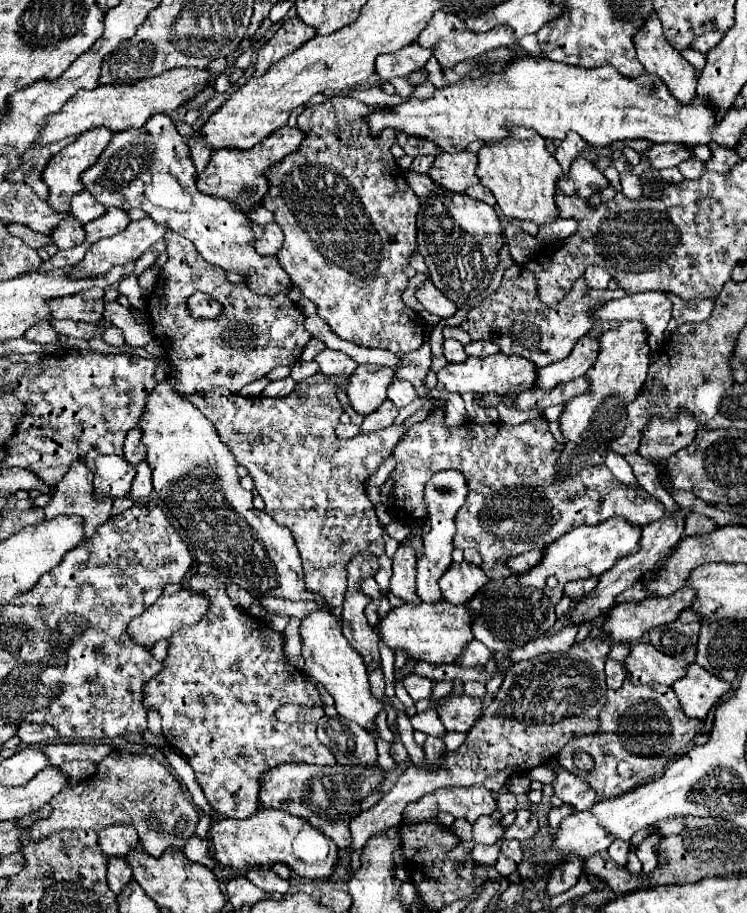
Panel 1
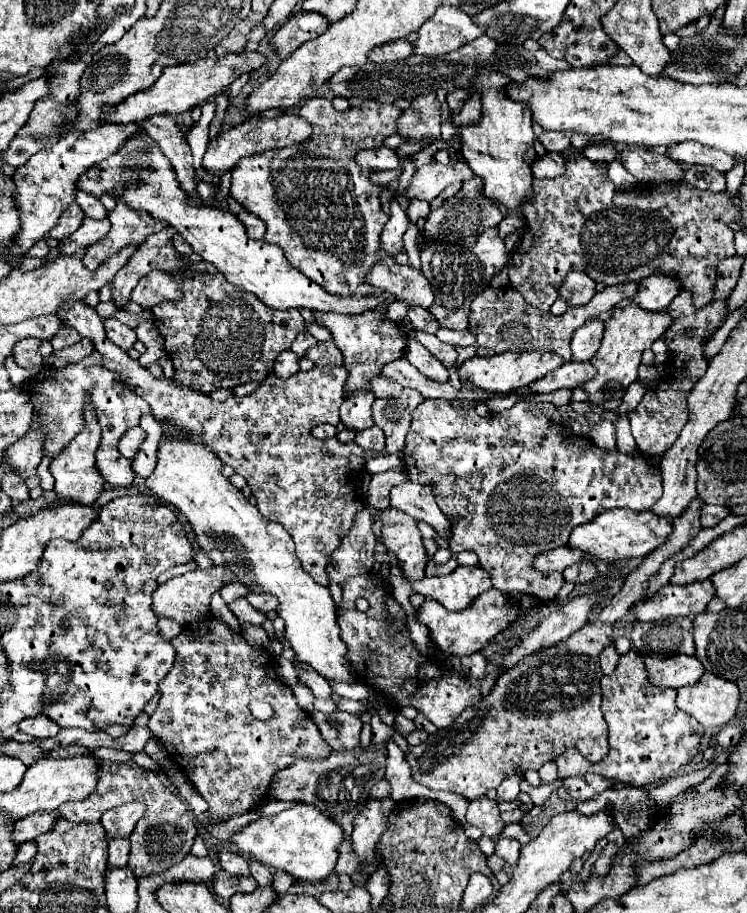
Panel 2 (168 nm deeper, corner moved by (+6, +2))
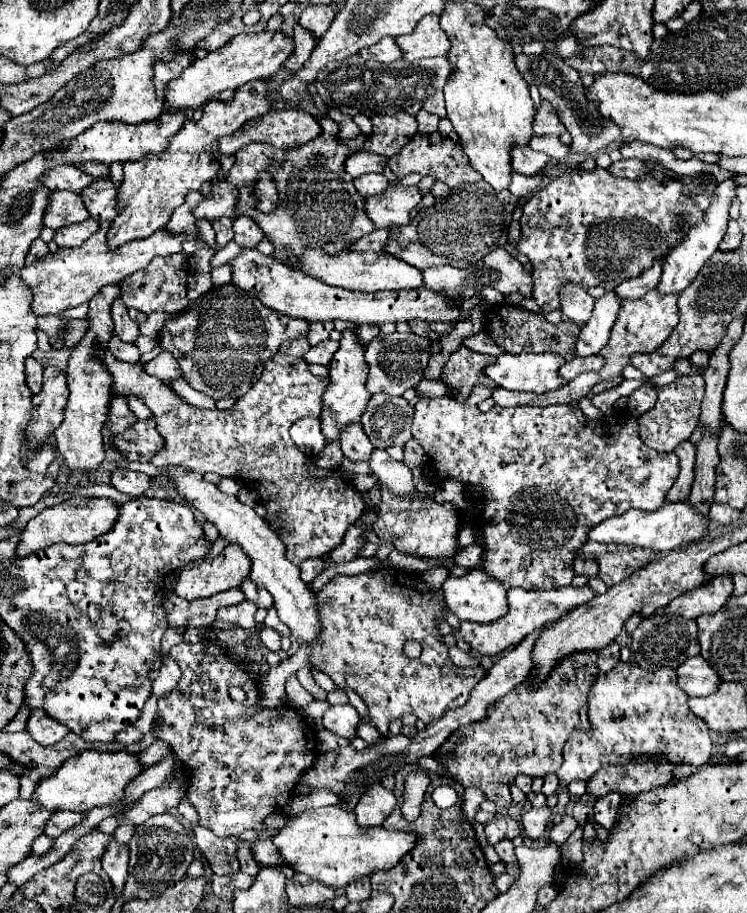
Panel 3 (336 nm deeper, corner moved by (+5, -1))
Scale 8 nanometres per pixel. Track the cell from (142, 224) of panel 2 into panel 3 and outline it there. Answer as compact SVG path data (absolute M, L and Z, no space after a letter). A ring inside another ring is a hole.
M261 79L261 81L251 81L249 85L243 85L233 93L231 101L209 101L205 105L205 113L199 121L185 121L181 133L171 141L171 145L159 153L159 155L149 155L139 161L129 161L125 163L123 171L123 185L119 191L117 199L117 209L119 215L115 217L107 239L111 247L121 247L127 241L135 239L145 239L157 229L165 227L173 209L179 207L185 201L185 195L191 191L201 191L203 183L215 181L219 163L213 161L213 143L223 137L231 135L245 121L251 117L259 117L269 113L273 99L271 99L271 89L269 89L271 79Z

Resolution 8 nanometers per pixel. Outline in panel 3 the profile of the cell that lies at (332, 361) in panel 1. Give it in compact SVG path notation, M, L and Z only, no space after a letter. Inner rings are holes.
M327 339L327 341L311 347L303 357L305 357L307 363L319 363L319 365L325 365L325 367L327 367L329 361L331 361L331 357L333 357L333 353L335 353L337 349L339 349L339 341Z

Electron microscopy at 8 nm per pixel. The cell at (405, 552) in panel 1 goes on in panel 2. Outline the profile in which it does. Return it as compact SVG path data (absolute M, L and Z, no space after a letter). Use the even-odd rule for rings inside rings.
M388 508L382 514L382 522L382 542L388 550L394 550L402 576L412 582L424 578L424 562L428 562L428 556L416 520L404 512Z

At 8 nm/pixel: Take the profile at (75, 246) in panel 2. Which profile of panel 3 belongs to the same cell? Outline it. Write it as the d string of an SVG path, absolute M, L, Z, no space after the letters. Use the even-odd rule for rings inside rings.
M89 217L89 219L83 221L83 223L69 225L69 227L65 227L65 229L57 229L53 241L55 241L59 247L79 247L79 245L83 245L95 231L97 231L97 221L95 221L93 217Z

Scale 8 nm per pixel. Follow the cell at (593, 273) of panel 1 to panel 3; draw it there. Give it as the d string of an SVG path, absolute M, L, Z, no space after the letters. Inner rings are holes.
M565 285L561 289L561 313L577 325L585 325L591 319L595 299L577 285Z

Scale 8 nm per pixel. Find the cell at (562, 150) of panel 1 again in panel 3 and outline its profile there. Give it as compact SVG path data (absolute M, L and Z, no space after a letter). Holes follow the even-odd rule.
M541 101L537 113L535 113L535 121L533 121L533 131L539 135L561 135L565 131L565 127L561 125L555 109L551 107L549 101Z

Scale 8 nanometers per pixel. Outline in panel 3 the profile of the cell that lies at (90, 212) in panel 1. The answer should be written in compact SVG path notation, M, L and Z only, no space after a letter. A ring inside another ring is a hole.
M113 179L93 181L89 187L83 189L83 201L93 219L107 219L113 221L117 217L117 193L119 187L113 183Z

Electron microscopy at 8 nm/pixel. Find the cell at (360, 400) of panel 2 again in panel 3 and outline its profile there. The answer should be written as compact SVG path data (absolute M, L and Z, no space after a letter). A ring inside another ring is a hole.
M349 425L345 433L341 433L341 449L349 461L369 461L373 445L361 433L361 425Z

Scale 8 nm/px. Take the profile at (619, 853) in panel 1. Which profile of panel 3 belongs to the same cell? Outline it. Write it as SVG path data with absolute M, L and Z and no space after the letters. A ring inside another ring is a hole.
M611 791L603 797L599 797L595 801L595 821L601 823L603 827L611 829L613 821L617 821L617 809L619 809L621 801L623 801L623 795L617 791Z

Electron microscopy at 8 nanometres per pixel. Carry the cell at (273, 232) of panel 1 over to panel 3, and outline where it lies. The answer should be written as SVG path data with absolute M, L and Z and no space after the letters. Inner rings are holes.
M241 215L241 217L237 217L237 221L233 221L233 231L235 231L233 241L247 249L255 249L257 243L265 237L261 227L247 215Z

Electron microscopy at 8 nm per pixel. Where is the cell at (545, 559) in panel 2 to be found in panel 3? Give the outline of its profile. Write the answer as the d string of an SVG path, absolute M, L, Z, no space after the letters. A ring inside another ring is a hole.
M587 541L581 553L599 557L599 577L607 587L621 583L635 569L651 563L659 553L655 549L637 549L631 545L601 545Z

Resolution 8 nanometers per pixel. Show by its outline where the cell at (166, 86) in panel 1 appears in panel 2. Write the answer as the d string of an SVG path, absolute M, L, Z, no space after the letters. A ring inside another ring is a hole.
M244 50L242 54L236 56L224 56L224 58L202 58L190 64L178 64L178 66L168 66L162 70L162 76L148 88L148 90L138 90L136 94L128 96L120 104L104 104L100 122L142 122L146 118L152 118L156 114L180 114L186 110L192 110L194 106L200 106L202 102L210 100L212 96L220 94L226 86L230 86L240 74L250 72L258 66L264 64L264 56L258 52L248 52Z

